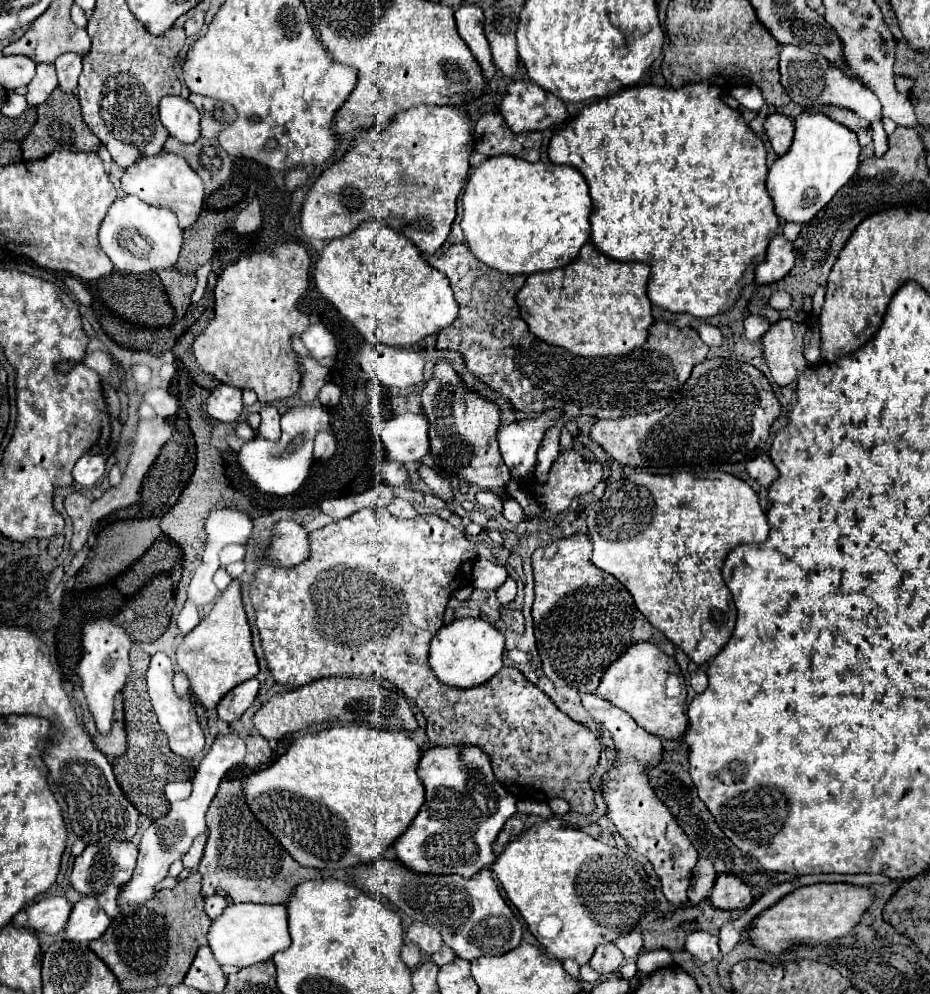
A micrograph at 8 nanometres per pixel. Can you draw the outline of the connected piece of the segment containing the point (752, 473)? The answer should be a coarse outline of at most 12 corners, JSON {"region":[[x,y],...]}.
{"region":[[768,454],[752,458],[746,472],[764,488],[778,478]]}

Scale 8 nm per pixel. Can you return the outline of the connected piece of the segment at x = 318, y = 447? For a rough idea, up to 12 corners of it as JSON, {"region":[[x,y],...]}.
{"region":[[322,430],[314,442],[316,458],[330,458],[336,442],[330,432]]}

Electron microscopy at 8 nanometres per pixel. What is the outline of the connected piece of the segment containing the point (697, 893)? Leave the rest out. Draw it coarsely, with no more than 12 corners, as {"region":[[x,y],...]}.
{"region":[[700,858],[694,868],[688,900],[708,898],[716,880],[714,864]]}

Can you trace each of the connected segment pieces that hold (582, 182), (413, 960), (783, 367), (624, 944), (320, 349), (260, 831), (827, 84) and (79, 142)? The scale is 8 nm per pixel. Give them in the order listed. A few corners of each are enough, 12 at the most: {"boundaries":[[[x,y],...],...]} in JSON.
{"boundaries":[[[490,156],[462,230],[506,274],[566,266],[592,198],[568,164]],[[412,942],[402,946],[404,964],[414,968],[422,962],[420,950]],[[786,318],[762,336],[764,360],[778,386],[808,368],[804,324]],[[642,930],[620,934],[614,944],[636,960],[644,946]],[[320,324],[302,334],[314,358],[336,354],[334,336]],[[224,780],[206,822],[202,894],[286,904],[322,878]],[[780,44],[782,86],[800,108],[870,120],[888,150],[880,100],[820,54]],[[56,88],[38,108],[22,152],[96,152],[78,100]]]}

